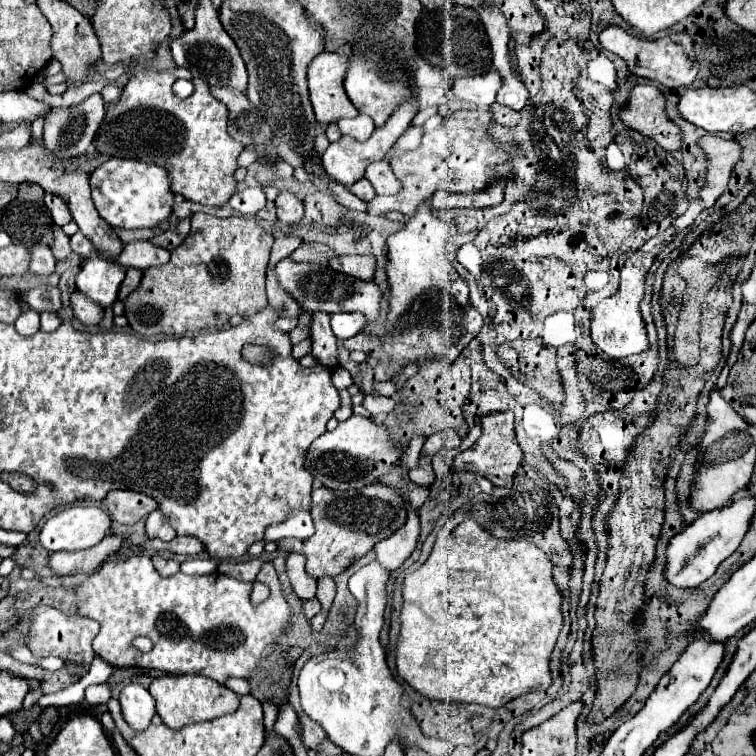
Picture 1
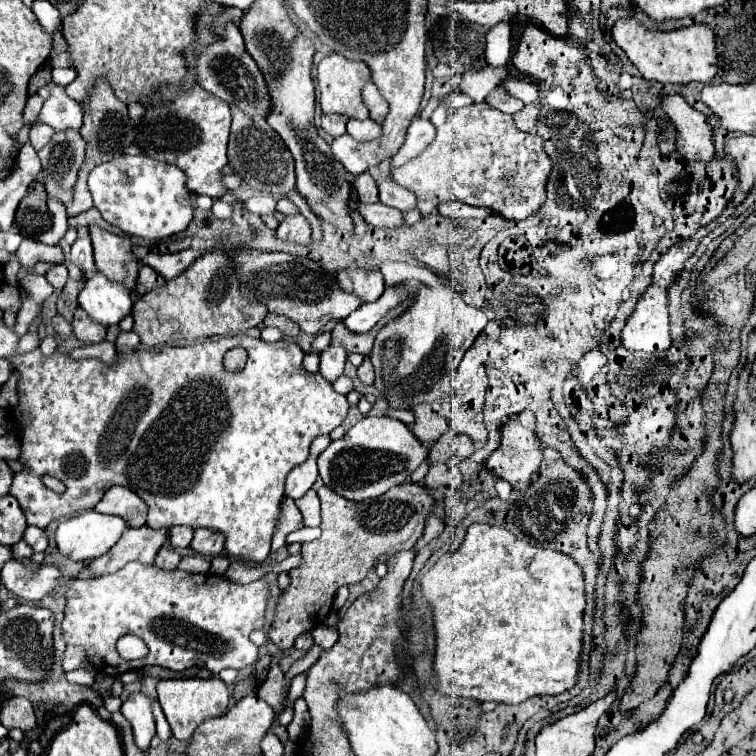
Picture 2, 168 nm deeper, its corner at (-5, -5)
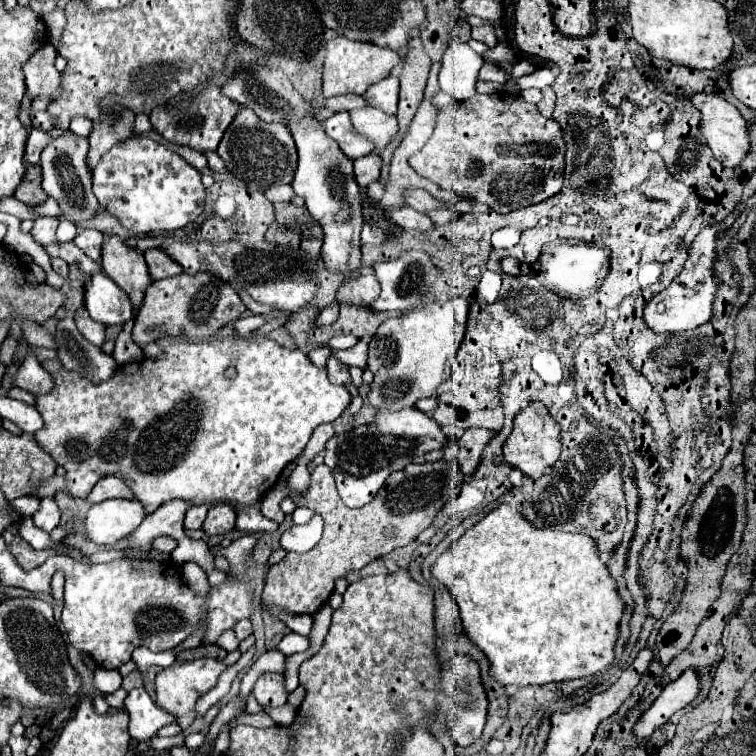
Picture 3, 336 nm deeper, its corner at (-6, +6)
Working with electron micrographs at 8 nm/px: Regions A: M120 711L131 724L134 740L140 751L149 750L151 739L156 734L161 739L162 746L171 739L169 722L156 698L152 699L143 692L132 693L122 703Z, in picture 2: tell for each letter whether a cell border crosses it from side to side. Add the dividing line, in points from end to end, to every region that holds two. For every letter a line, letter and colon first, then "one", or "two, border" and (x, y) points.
A: two, border (152, 699), (151, 712), (154, 718), (156, 733)

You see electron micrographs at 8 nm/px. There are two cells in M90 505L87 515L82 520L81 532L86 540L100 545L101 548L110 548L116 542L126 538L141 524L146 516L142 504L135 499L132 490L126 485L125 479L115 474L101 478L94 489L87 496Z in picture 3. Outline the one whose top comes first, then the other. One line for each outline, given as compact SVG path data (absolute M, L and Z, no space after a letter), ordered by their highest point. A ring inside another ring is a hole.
M115 474L101 478L87 496L87 500L91 504L120 498L134 500L135 496L130 487L126 485L125 479Z
M137 499L98 502L90 505L90 510L82 520L81 532L86 540L101 548L110 548L138 528L146 514Z

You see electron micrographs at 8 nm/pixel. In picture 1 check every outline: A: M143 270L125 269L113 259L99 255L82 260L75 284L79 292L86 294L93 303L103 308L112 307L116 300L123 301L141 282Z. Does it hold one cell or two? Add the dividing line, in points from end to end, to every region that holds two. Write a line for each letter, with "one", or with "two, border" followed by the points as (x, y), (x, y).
A: two, border (126, 269), (118, 288), (117, 299)

